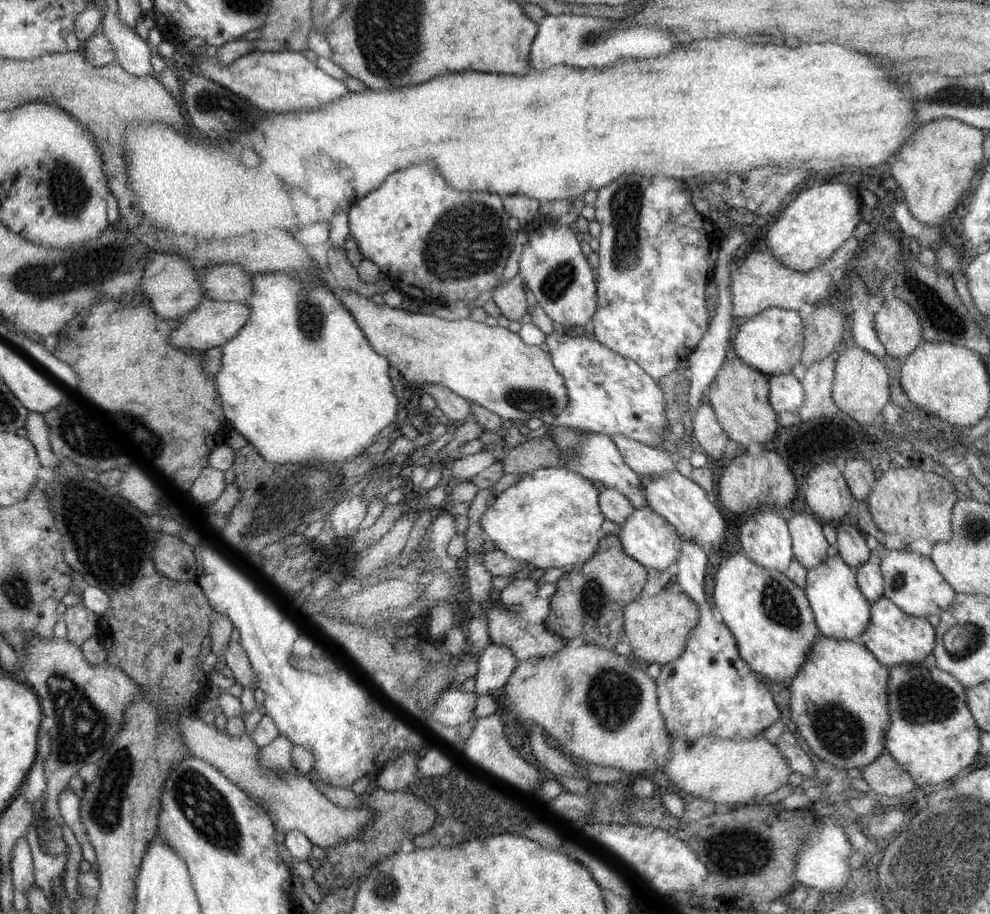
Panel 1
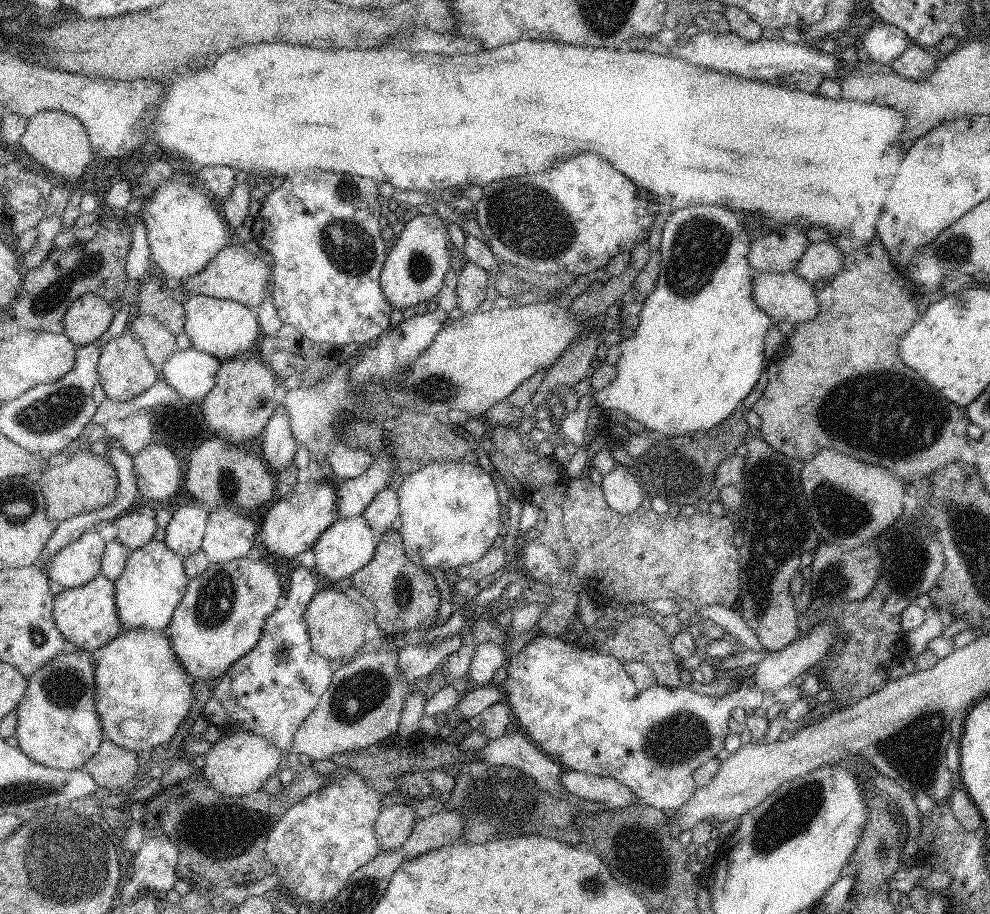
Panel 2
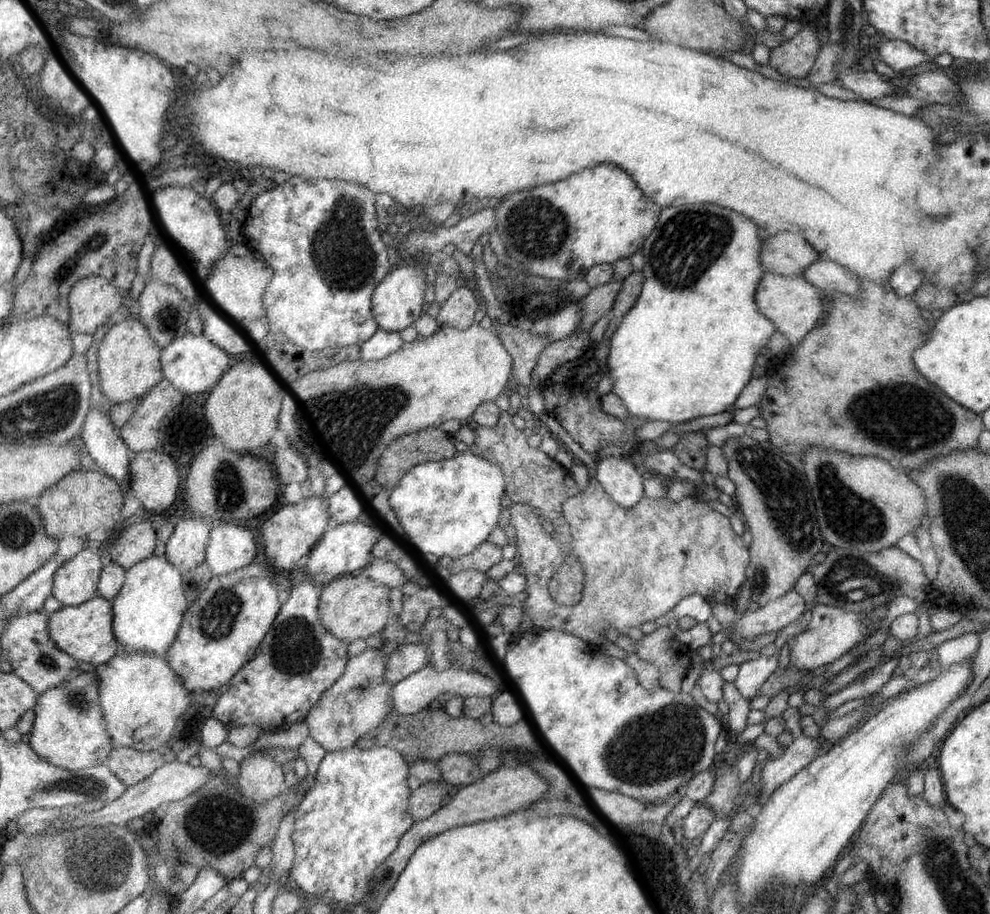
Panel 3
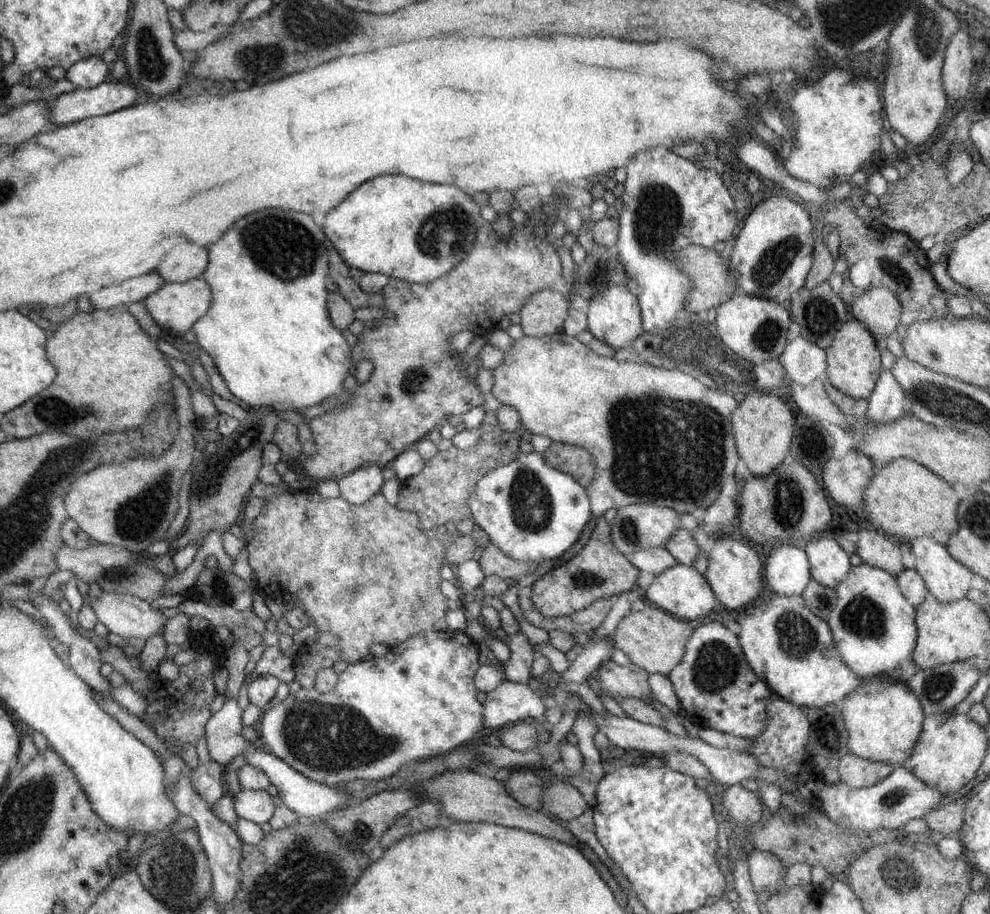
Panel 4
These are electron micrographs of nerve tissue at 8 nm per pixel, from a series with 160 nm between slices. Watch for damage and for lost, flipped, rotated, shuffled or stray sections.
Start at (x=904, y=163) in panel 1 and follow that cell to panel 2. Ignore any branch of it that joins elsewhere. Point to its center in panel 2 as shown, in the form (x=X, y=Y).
(x=58, y=141)

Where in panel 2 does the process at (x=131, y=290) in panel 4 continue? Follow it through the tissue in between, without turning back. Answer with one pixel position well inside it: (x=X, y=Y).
(x=822, y=261)

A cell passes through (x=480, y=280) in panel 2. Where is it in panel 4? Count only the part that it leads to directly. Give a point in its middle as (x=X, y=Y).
(x=544, y=312)

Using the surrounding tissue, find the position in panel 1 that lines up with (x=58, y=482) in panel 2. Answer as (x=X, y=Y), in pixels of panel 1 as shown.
(x=930, y=506)

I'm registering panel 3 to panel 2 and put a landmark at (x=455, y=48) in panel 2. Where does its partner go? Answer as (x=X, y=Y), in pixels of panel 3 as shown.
(x=469, y=56)

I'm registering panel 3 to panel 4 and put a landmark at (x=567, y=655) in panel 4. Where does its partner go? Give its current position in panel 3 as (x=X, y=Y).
(x=450, y=621)

